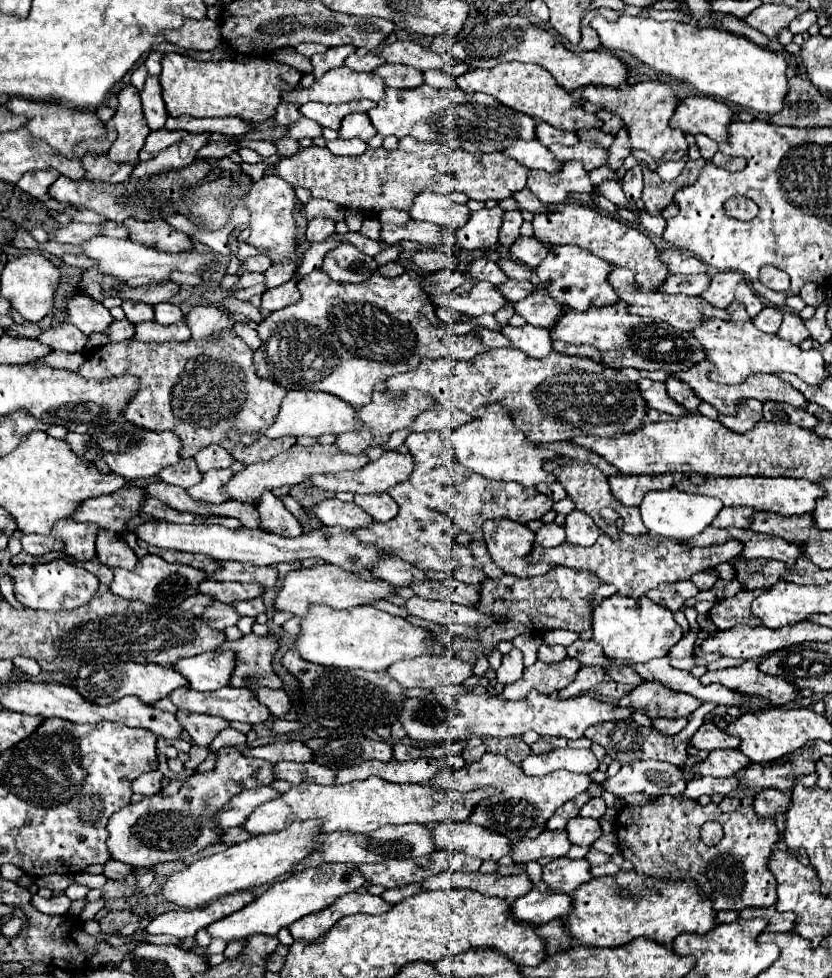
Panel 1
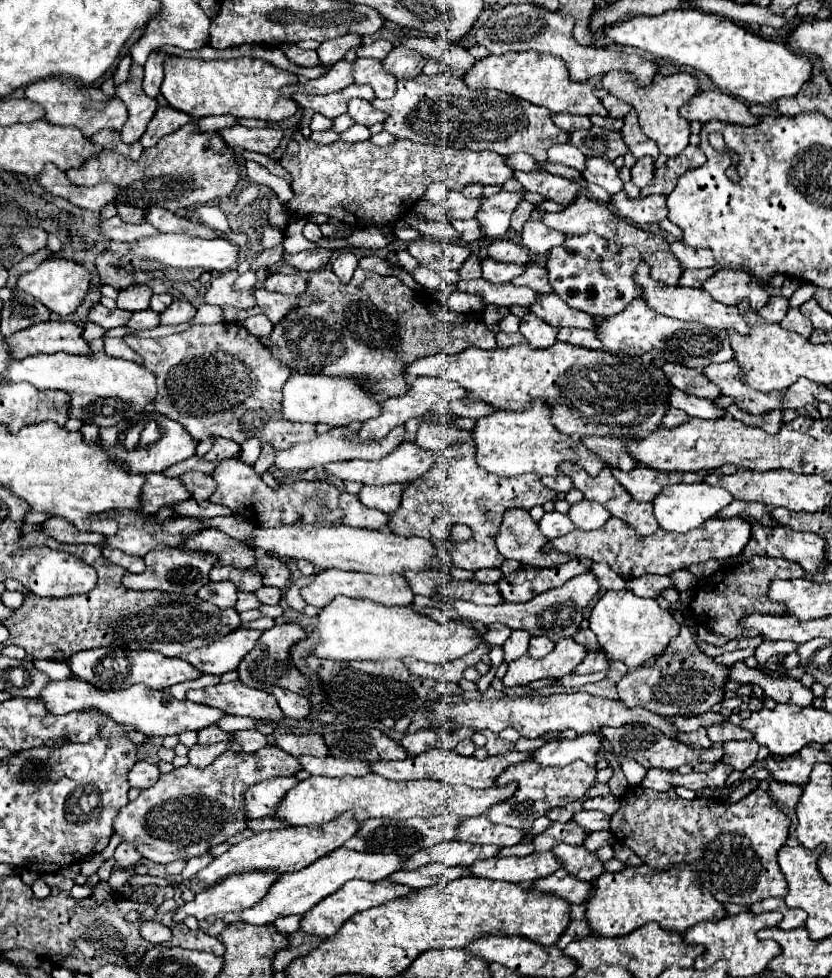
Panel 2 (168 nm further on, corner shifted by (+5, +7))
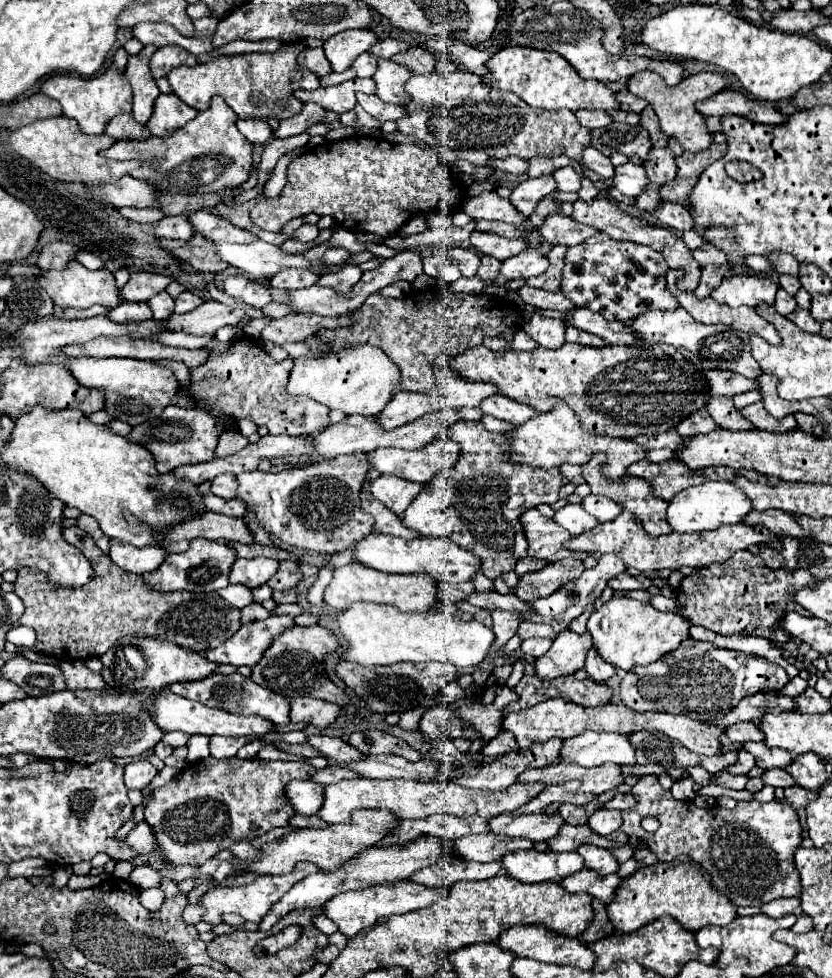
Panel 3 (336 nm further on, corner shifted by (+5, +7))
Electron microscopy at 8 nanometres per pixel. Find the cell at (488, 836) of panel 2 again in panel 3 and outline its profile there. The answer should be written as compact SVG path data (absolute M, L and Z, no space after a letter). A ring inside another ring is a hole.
M554 813L538 815L498 815L490 819L490 831L508 837L526 837L532 841L548 841L564 825L564 819Z

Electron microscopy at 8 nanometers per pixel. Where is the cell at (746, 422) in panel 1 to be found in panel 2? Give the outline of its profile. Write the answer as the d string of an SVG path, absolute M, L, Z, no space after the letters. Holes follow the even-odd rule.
M730 405L730 407L726 409L726 413L732 415L734 419L738 419L738 421L750 425L750 427L764 429L764 431L770 433L770 435L778 433L780 423L782 423L780 411L770 411L770 413L766 413L766 415L750 415L750 413L746 413L746 411L740 411L736 405Z

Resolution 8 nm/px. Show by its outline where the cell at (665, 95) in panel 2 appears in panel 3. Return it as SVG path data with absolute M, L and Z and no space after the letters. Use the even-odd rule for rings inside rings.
M644 71L644 73L636 73L628 79L628 89L646 99L654 111L658 113L658 119L660 119L660 125L662 129L672 137L672 139L678 139L680 145L686 149L686 151L692 151L692 153L698 153L698 151L706 151L712 141L714 141L714 135L712 131L706 127L706 117L704 115L698 115L696 111L696 101L700 99L706 99L710 95L716 95L718 91L724 91L726 89L726 77L722 73L698 73L698 75L690 75L686 77L682 83L678 83L676 87L668 87L664 83L662 77L658 77L656 73L650 73L650 71Z

